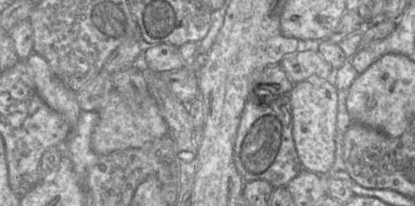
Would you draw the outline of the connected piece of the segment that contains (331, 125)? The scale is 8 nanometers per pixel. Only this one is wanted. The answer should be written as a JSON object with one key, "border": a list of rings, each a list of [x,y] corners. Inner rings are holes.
{"border":[[[308,78],[295,83],[288,93],[292,113],[292,134],[303,169],[327,175],[335,160],[335,135],[337,124],[337,88],[332,80]]]}

